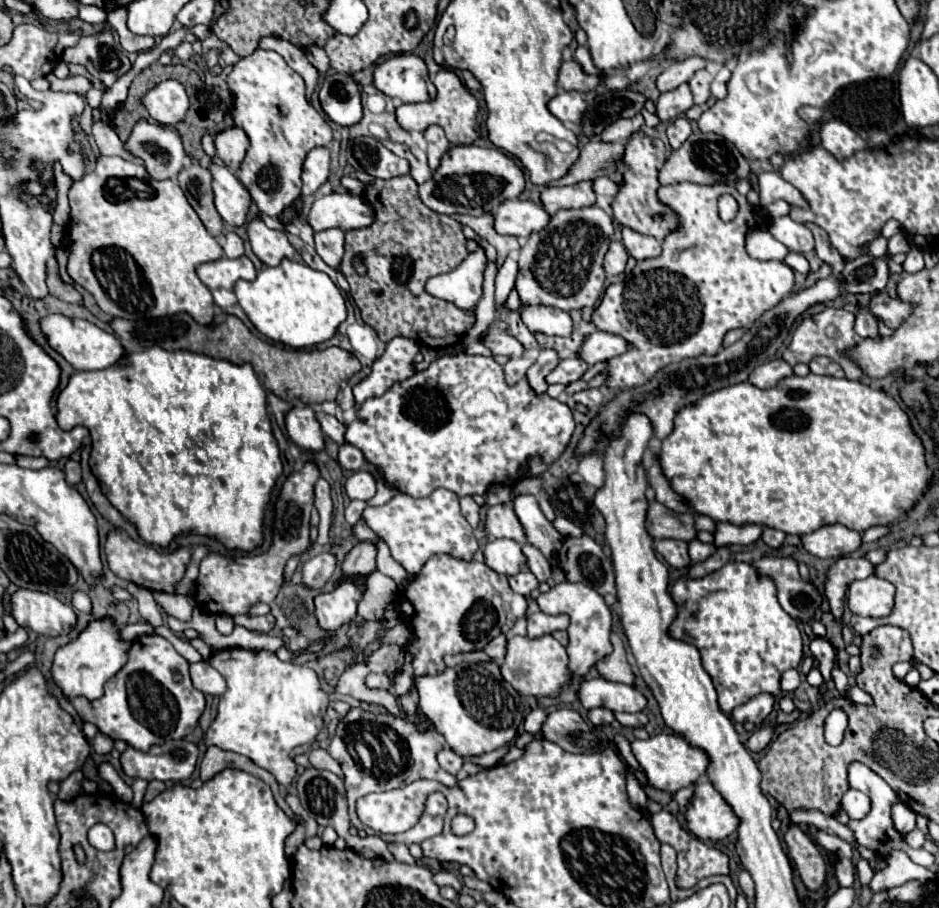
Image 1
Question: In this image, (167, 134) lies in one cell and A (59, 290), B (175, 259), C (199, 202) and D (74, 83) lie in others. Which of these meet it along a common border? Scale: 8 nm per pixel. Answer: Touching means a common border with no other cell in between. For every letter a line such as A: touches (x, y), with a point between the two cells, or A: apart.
A: apart
B: touches (156, 179)
C: touches (181, 170)
D: apart

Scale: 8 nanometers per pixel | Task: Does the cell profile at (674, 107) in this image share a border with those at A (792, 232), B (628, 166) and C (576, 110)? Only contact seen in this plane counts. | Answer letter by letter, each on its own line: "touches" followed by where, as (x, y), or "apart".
A: apart
B: apart
C: apart

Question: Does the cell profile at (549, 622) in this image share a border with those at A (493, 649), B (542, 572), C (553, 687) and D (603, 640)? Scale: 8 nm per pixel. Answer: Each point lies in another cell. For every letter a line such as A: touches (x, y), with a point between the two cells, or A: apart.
A: apart
B: apart
C: touches (538, 637)
D: touches (557, 614)

